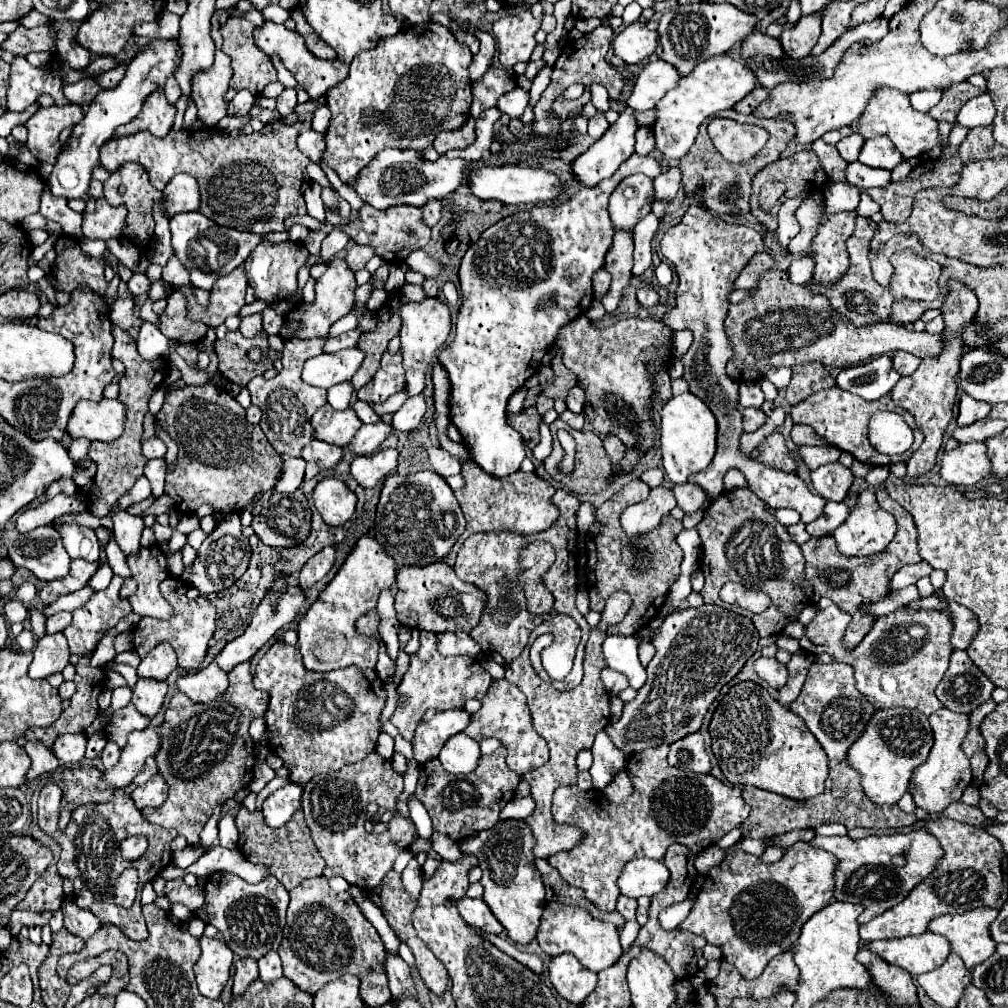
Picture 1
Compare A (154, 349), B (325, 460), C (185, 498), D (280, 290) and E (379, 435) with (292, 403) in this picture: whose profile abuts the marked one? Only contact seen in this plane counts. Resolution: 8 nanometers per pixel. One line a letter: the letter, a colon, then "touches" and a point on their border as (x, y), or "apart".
A: apart
B: touches (304, 446)
C: touches (269, 442)
D: apart
E: apart

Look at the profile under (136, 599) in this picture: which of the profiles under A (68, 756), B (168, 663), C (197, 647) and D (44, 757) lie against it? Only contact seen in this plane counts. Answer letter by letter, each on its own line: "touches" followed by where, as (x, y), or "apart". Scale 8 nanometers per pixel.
A: apart
B: apart
C: touches (165, 600)
D: apart

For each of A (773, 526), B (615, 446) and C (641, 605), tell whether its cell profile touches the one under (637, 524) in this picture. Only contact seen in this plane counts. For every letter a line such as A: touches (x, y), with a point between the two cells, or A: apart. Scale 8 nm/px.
A: apart
B: apart
C: touches (637, 534)

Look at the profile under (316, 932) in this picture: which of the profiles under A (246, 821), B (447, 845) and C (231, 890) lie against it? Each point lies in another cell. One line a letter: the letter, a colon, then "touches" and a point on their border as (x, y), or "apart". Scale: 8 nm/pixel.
A: touches (304, 880)
B: apart
C: touches (285, 920)

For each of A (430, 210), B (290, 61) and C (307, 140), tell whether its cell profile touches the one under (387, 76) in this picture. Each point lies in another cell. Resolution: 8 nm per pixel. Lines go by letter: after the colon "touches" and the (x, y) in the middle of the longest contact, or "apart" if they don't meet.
A: apart
B: touches (338, 83)
C: touches (324, 145)

